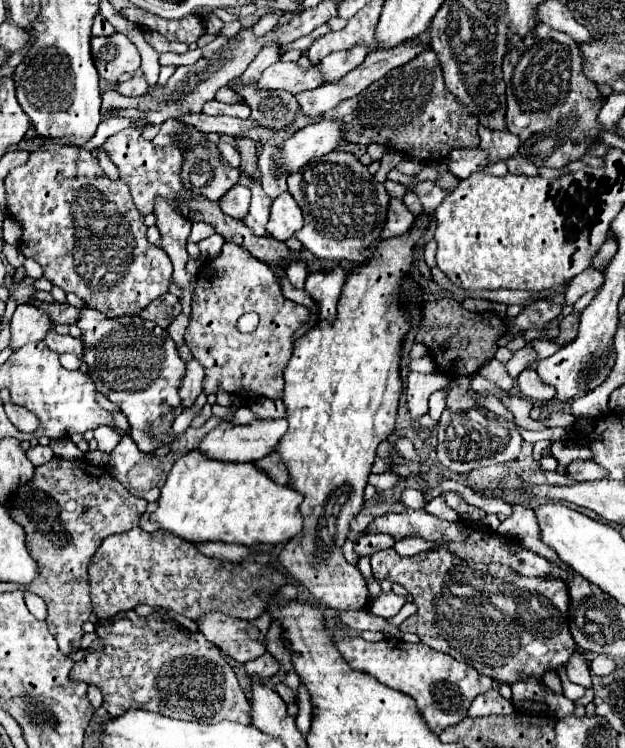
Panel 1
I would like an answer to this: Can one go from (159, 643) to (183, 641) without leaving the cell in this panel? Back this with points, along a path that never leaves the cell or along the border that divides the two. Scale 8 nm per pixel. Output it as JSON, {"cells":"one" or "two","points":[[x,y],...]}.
{"cells":"one","points":[[170,639]]}

